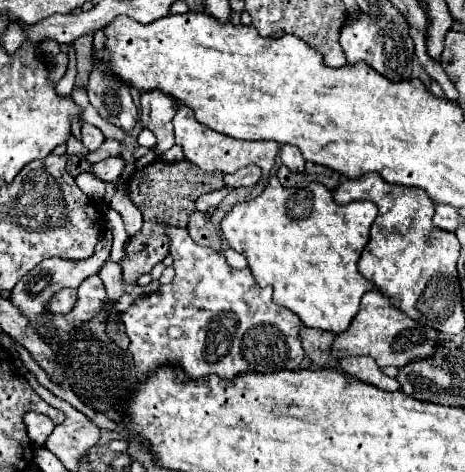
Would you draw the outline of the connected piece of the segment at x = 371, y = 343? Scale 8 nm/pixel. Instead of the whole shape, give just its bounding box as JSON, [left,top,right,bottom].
[333,290,439,368]

